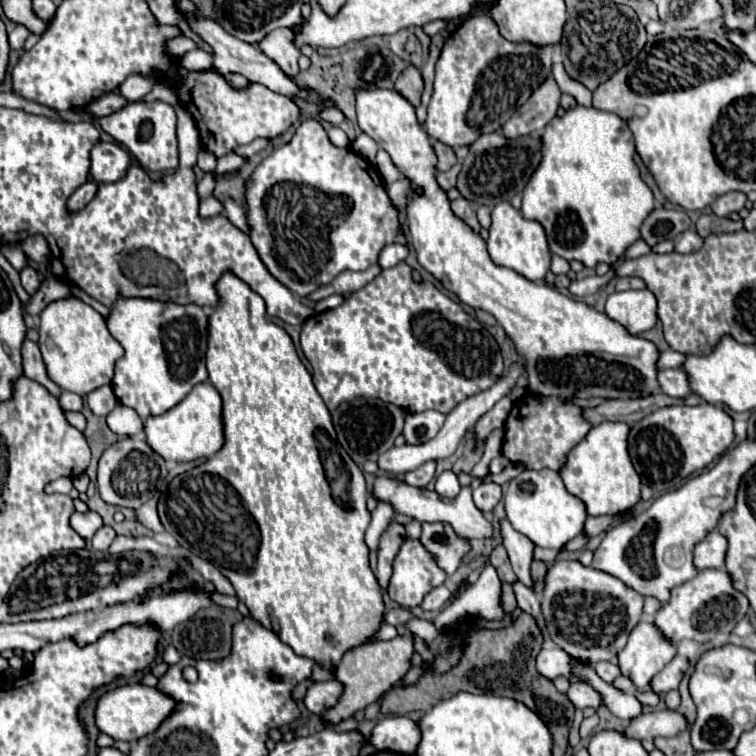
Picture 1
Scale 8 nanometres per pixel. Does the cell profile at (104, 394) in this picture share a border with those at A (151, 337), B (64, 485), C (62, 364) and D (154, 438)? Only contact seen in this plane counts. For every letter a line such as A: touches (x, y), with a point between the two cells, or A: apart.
A: touches (114, 393)
B: apart
C: touches (96, 389)
D: apart

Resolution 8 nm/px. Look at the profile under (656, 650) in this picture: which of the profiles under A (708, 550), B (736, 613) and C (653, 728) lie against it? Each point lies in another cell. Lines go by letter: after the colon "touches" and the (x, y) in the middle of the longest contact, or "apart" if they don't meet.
A: apart
B: touches (661, 634)
C: apart

